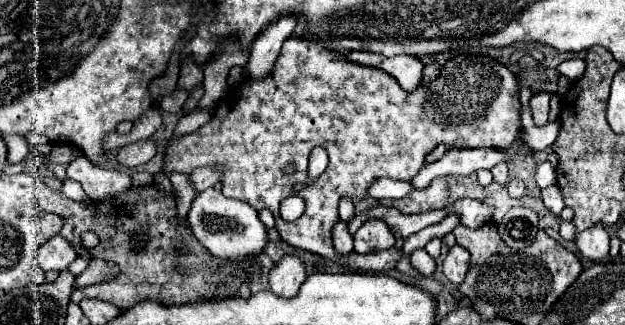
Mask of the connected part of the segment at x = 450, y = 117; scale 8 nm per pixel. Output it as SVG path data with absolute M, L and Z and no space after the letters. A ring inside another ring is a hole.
M292 35L284 41L272 71L264 79L246 79L238 87L230 87L206 125L176 143L168 143L164 173L180 171L188 175L198 167L216 167L222 173L222 193L246 201L256 211L270 209L282 241L322 255L324 259L338 259L338 253L332 247L332 227L338 223L338 203L342 197L358 203L368 197L370 185L382 177L410 181L424 165L424 157L438 145L446 145L448 149L508 149L520 133L520 117L522 103L518 99L518 79L506 65L492 57L452 57L444 63L434 81L420 85L416 91L404 91L388 73L352 63L344 53L330 51L318 41ZM314 147L326 149L330 157L328 169L312 185L298 191L294 185L308 181L308 155ZM286 163L296 165L292 177L282 173ZM282 193L300 195L306 201L304 215L294 223L280 217Z

